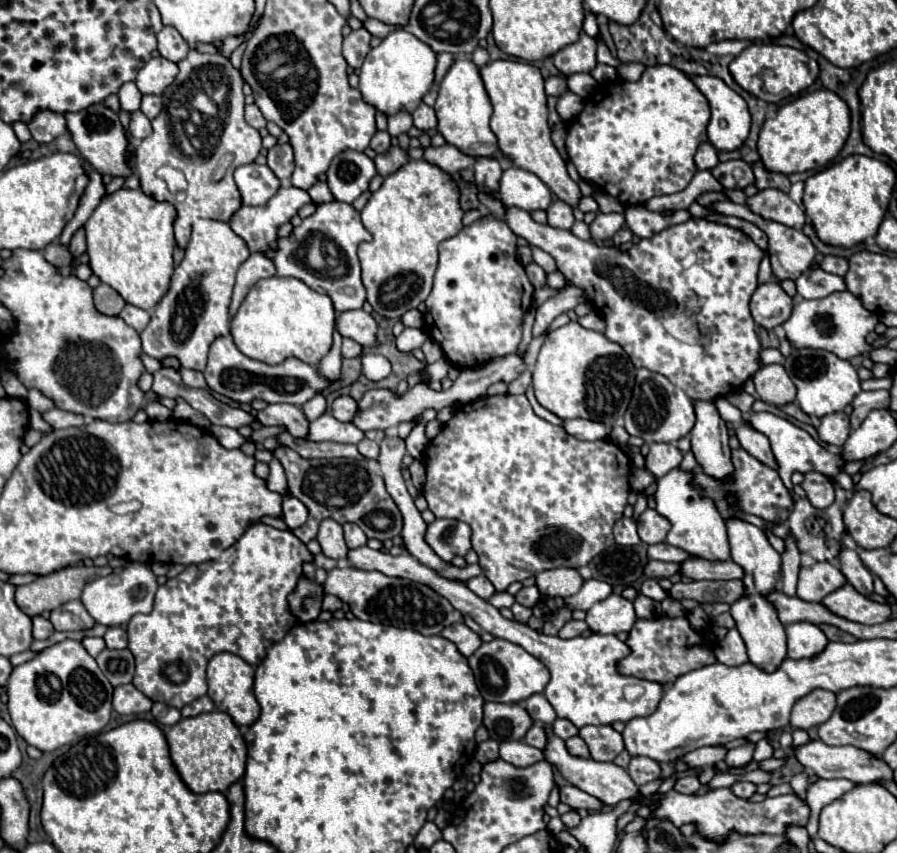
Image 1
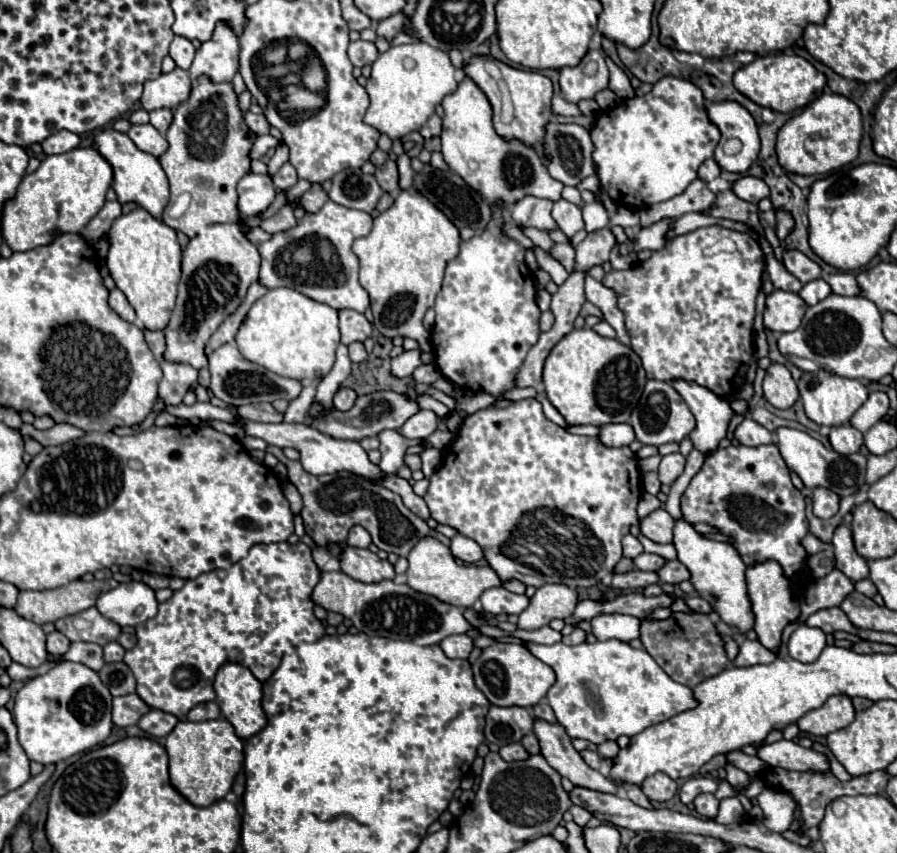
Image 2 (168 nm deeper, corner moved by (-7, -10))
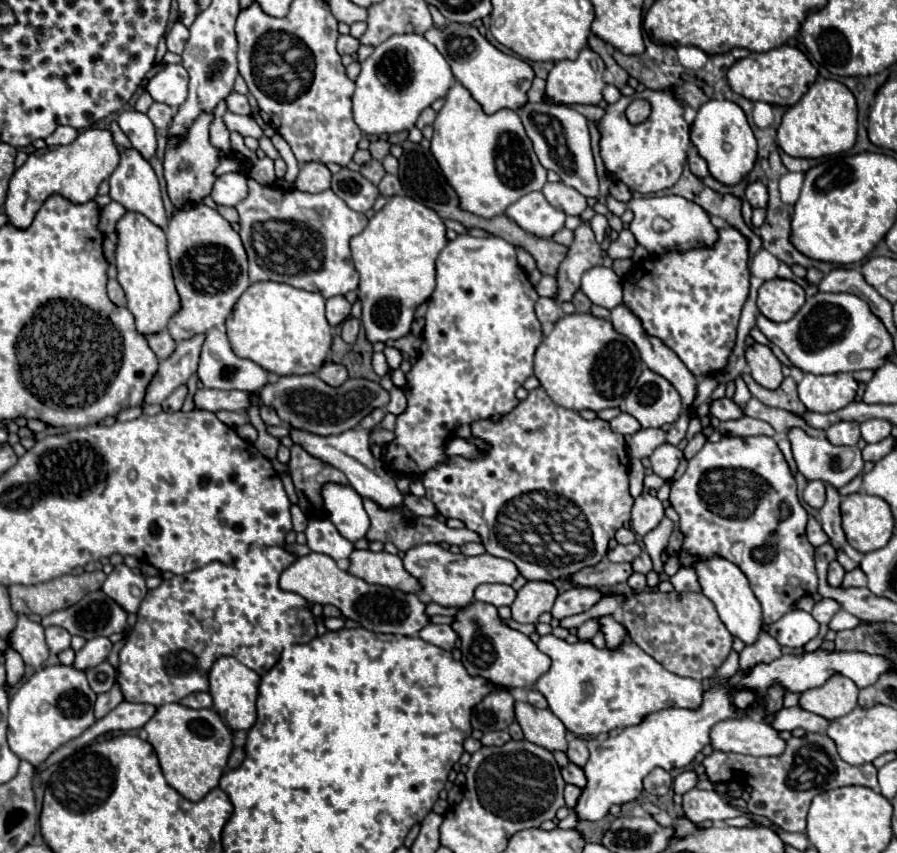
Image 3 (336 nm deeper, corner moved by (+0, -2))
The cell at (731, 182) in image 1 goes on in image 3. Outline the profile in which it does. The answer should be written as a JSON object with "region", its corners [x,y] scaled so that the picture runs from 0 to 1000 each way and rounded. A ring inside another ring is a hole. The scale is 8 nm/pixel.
{"region":[[[839,213],[831,223],[831,234],[837,239],[837,244],[853,244],[855,242],[855,220],[851,213]]]}

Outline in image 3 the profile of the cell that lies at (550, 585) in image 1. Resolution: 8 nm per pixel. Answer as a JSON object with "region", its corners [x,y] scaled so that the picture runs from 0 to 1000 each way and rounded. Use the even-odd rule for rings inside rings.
{"region":[[[588,682],[579,694],[574,706],[570,708],[572,727],[581,732],[596,732],[605,717],[614,717],[616,706],[621,701],[621,689],[614,682]]]}

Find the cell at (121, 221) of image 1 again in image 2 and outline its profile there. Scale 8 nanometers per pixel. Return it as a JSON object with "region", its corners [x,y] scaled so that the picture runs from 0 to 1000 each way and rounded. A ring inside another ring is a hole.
{"region":[[[152,244],[143,251],[132,253],[120,270],[123,293],[118,300],[118,312],[129,331],[129,338],[138,342],[145,359],[152,363],[152,377],[167,387],[185,385],[201,328],[203,293],[196,272],[181,258],[174,258],[161,244]]]}

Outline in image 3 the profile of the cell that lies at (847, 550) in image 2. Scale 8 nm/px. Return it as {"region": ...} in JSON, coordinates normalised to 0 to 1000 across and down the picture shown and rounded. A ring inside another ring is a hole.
{"region":[[[922,567],[922,589],[918,591],[918,596],[913,598],[913,612],[918,617],[918,621],[922,624],[922,628],[926,631],[926,638],[931,642],[938,642],[944,631],[942,624],[938,619],[938,600],[935,600],[935,591],[938,591],[938,581],[935,577]]]}

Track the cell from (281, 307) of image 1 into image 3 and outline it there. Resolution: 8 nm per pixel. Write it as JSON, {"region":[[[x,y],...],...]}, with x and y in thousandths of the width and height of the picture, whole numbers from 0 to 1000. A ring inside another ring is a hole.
{"region":[[[313,331],[280,333],[253,373],[253,394],[266,420],[282,422],[298,436],[311,441],[353,436],[369,410],[369,382],[362,373],[362,349]]]}

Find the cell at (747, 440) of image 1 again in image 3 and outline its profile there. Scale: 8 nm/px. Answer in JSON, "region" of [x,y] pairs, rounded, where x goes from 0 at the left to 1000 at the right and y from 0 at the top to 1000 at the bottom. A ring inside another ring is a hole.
{"region":[[[813,467],[795,469],[793,476],[790,476],[790,481],[802,492],[819,492],[819,490],[826,490],[828,488],[828,481],[817,469],[813,469]]]}

